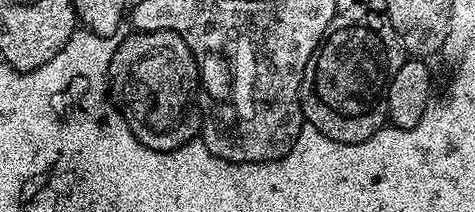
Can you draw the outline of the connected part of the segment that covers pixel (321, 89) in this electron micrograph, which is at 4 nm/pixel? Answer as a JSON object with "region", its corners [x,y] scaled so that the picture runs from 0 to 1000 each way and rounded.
{"region":[[[815,80],[754,94],[754,113],[716,113],[693,137],[672,226],[653,264],[632,401],[632,505],[646,590],[669,604],[678,642],[728,679],[766,670],[817,575],[817,420],[821,377],[855,288],[855,241]]]}

